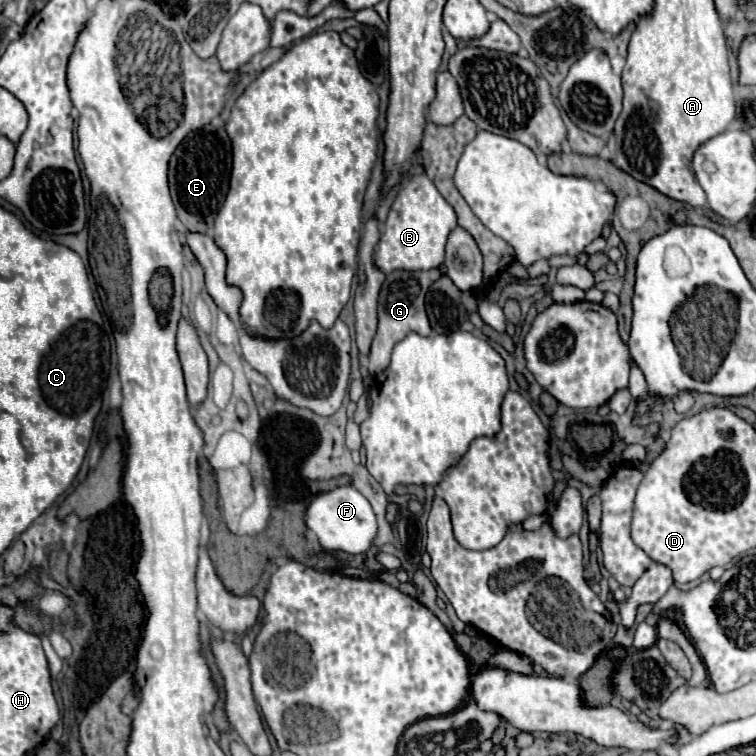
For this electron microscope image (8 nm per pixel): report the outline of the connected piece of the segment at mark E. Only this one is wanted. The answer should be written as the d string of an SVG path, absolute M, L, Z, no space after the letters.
M204 125L202 129L190 133L180 143L180 147L170 159L168 181L178 219L186 225L188 231L212 233L214 217L228 193L230 171L232 171L232 143L224 127Z

